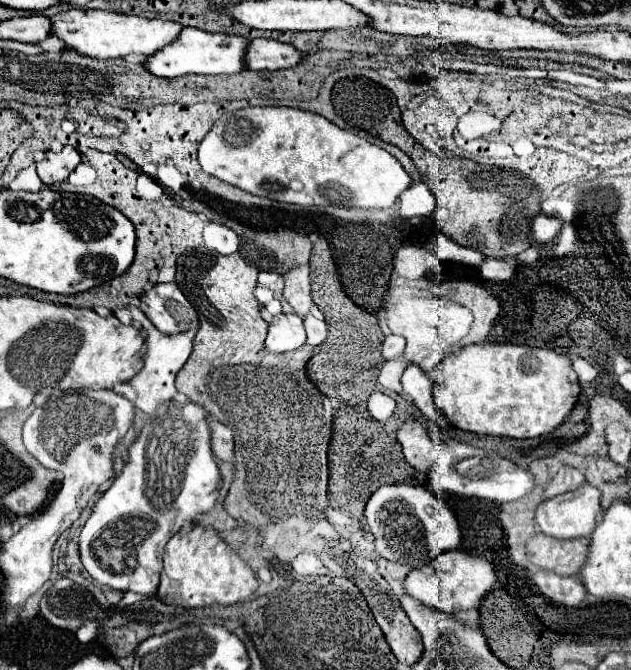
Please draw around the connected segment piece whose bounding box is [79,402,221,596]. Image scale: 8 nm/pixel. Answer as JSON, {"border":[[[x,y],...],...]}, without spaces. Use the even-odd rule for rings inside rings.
{"border":[[[163,402],[159,406],[159,412],[155,414],[155,418],[151,418],[147,422],[147,426],[141,430],[139,438],[131,444],[129,448],[129,462],[125,464],[125,468],[115,476],[111,488],[97,500],[97,504],[93,506],[93,512],[87,520],[87,524],[83,526],[81,530],[81,536],[79,536],[79,554],[81,554],[81,562],[85,566],[85,570],[89,572],[89,576],[93,580],[97,580],[99,584],[103,586],[109,586],[113,590],[119,590],[119,592],[135,592],[135,594],[145,594],[145,596],[153,596],[157,592],[157,586],[159,586],[159,574],[163,570],[163,548],[167,544],[167,540],[185,524],[185,522],[191,522],[195,520],[197,514],[203,514],[203,512],[209,512],[217,500],[217,484],[221,480],[221,474],[217,470],[217,464],[215,464],[215,458],[211,454],[211,448],[209,448],[209,428],[207,428],[207,418],[209,414],[197,406],[197,404],[187,404],[187,406],[177,406],[177,412],[173,412],[173,402]]]}

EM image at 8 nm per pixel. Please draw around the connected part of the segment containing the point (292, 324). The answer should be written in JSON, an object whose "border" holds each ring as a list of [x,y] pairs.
{"border":[[[279,314],[269,324],[265,348],[269,352],[289,352],[305,344],[303,320],[297,314]]]}

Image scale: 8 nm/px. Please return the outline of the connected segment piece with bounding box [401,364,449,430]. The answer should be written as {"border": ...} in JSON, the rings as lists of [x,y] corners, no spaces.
{"border":[[[411,364],[401,376],[401,384],[403,384],[403,394],[421,410],[421,414],[427,420],[431,420],[439,430],[449,430],[447,420],[437,412],[431,400],[431,380],[419,366]]]}

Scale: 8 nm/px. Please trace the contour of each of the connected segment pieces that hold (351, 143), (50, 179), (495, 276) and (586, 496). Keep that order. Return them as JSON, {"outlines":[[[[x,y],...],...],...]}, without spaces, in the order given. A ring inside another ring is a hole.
{"outlines":[[[[243,108],[243,110],[235,110],[235,112],[227,112],[223,114],[211,128],[211,132],[203,138],[203,142],[199,144],[199,164],[201,168],[227,182],[227,184],[233,184],[241,190],[247,190],[251,194],[257,194],[257,196],[267,196],[271,200],[277,200],[277,202],[287,202],[287,204],[299,204],[299,206],[345,206],[345,208],[369,208],[369,210],[381,210],[381,208],[393,208],[399,200],[399,196],[411,186],[411,178],[409,174],[405,172],[405,168],[399,164],[399,160],[395,156],[391,156],[389,152],[385,152],[383,148],[379,148],[377,144],[373,142],[367,142],[366,138],[360,137],[356,133],[350,130],[341,130],[339,126],[335,126],[333,122],[329,122],[327,118],[319,116],[319,114],[313,114],[313,112],[305,112],[305,110],[297,110],[297,108]],[[293,180],[299,180],[303,186],[295,186],[291,184]]],[[[63,146],[59,152],[45,152],[41,160],[37,160],[37,174],[47,184],[53,186],[57,182],[67,180],[67,176],[81,162],[81,154],[73,146]]],[[[485,258],[479,272],[485,280],[491,282],[505,282],[513,276],[513,268],[505,260],[497,260],[497,258]]],[[[583,484],[573,492],[553,496],[553,498],[549,498],[537,506],[535,524],[539,526],[539,530],[543,534],[553,536],[553,538],[569,540],[569,538],[579,538],[579,536],[591,536],[593,528],[595,528],[595,518],[597,518],[599,508],[601,508],[599,496],[601,496],[601,492],[589,484]]]]}

